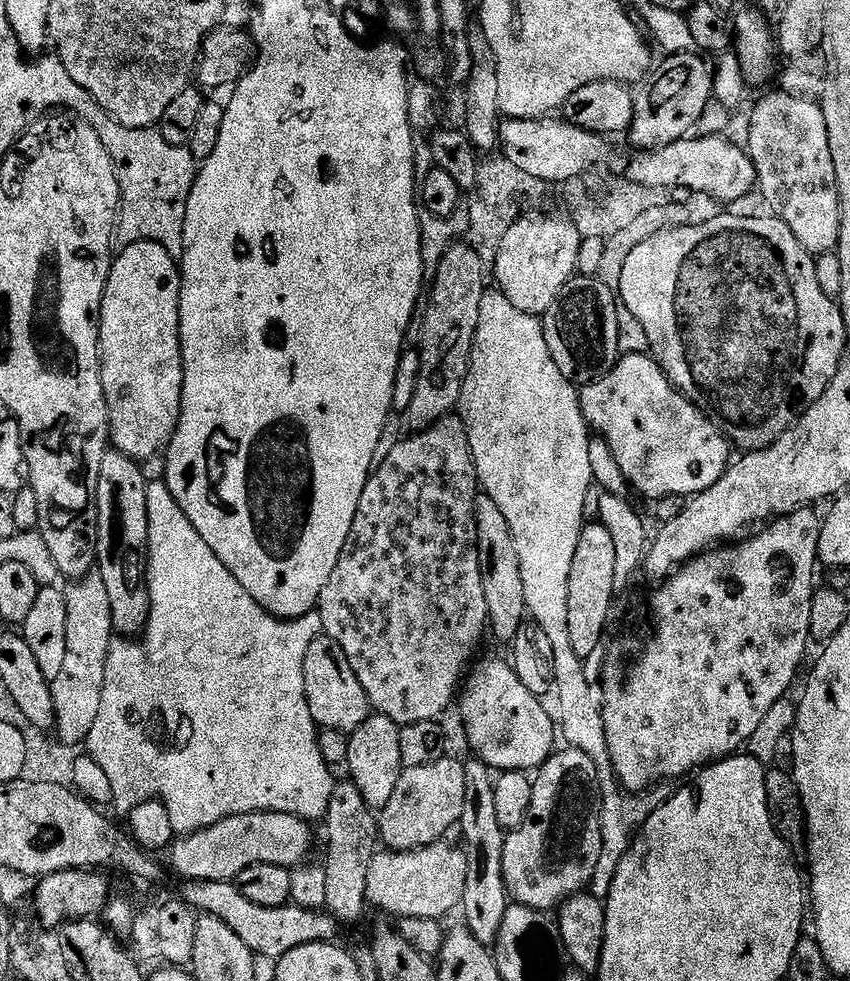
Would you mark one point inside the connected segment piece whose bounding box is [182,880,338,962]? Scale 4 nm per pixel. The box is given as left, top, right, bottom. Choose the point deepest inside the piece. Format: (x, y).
(272, 931)

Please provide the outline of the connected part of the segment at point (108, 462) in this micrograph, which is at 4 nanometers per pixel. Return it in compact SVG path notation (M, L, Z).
M115 450L105 452L102 458L102 466L98 470L98 490L96 491L96 564L98 575L102 583L106 585L106 594L110 598L110 614L112 615L112 626L117 633L126 638L136 638L143 633L148 615L150 614L150 594L148 593L148 511L146 510L146 494L148 493L149 477L144 477L144 472L137 461L131 460L126 454Z

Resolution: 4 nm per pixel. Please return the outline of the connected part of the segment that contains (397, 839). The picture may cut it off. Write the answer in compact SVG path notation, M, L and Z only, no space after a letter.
M443 758L430 762L429 765L405 768L398 778L398 786L394 786L394 794L390 802L379 809L378 836L385 849L393 852L413 852L416 848L425 848L428 844L443 841L448 831L455 829L460 823L462 802L466 796L466 780L464 778L464 764L461 761Z

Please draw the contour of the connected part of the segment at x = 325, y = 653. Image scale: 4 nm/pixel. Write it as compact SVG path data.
M323 634L310 642L310 650L306 650L304 677L306 702L310 702L310 714L321 729L329 728L351 734L362 726L362 722L368 720L370 705L366 690L362 690L362 682L358 682L358 674L354 674L354 669L338 642Z

